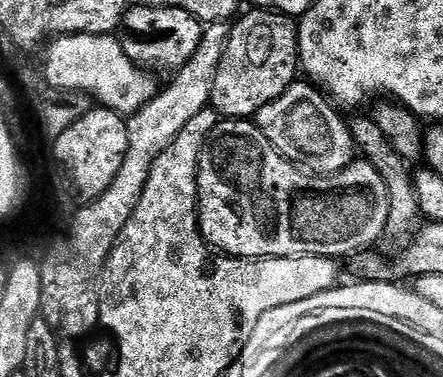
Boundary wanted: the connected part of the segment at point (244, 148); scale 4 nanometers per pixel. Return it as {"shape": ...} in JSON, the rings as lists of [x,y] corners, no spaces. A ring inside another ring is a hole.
{"shape":[[[224,120],[219,123],[218,130],[219,133],[205,145],[200,156],[198,179],[198,230],[204,241],[217,251],[245,260],[301,258],[304,254],[348,260],[364,251],[371,251],[376,246],[375,242],[385,237],[391,200],[386,181],[371,161],[356,160],[337,174],[317,176],[283,158],[274,144],[262,136],[255,121]],[[230,185],[236,189],[227,195],[228,198],[236,198],[236,206],[232,206],[232,210],[224,206],[224,190],[228,190]]]}

